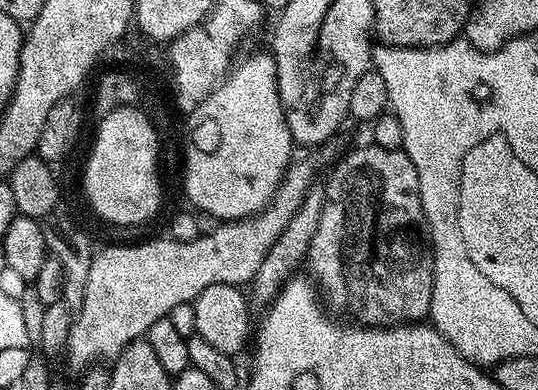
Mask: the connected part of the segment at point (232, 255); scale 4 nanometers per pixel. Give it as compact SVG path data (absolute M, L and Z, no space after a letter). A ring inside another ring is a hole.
M299 158L288 163L288 170L282 176L274 196L257 214L240 218L237 222L220 222L215 230L201 233L198 240L189 242L179 242L170 236L164 236L153 242L136 242L133 246L97 249L92 255L86 292L82 296L82 304L74 311L68 336L66 359L68 358L69 368L83 372L90 366L111 363L131 342L143 339L154 320L169 317L171 310L178 304L195 302L199 294L210 288L210 284L247 287L262 265L262 260L266 260L266 252L270 252L274 240L278 240L278 236L286 232L286 224L290 224L294 212L298 212L302 200L306 200L306 192L317 185L315 164L308 158Z

